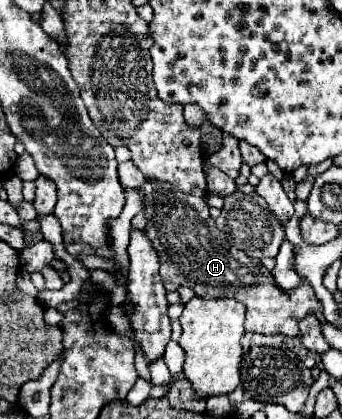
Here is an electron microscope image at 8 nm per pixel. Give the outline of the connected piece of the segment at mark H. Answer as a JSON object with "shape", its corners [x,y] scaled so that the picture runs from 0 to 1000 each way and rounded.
{"shape":[[[409,444],[415,458],[415,492],[427,506],[427,563],[439,568],[450,597],[462,597],[468,616],[468,663],[480,683],[497,683],[503,692],[520,692],[526,683],[550,683],[567,692],[585,711],[684,711],[719,730],[719,792],[731,797],[830,797],[848,807],[871,802],[871,768],[877,759],[918,749],[918,740],[936,730],[936,721],[918,706],[918,692],[877,673],[877,683],[854,697],[825,697],[807,678],[795,654],[760,630],[760,621],[743,621],[708,597],[673,587],[667,573],[637,578],[637,544],[626,525],[608,511],[608,492],[596,473],[573,473],[556,463],[532,463],[532,453],[509,453],[509,444]]]}

